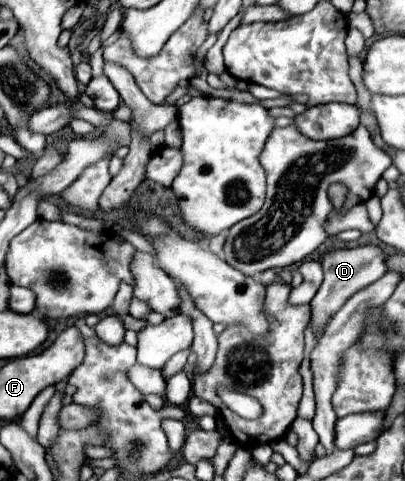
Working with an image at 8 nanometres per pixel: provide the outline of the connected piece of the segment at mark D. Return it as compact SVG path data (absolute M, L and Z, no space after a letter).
M374 244L368 246L358 246L352 250L334 250L332 254L328 254L322 262L322 270L324 270L324 282L318 290L318 294L314 296L314 300L310 302L312 314L310 314L310 328L314 338L318 338L324 332L324 326L334 318L334 312L338 312L338 308L342 308L342 304L346 304L346 300L362 290L364 286L376 282L380 276L384 276L388 272L388 254Z

